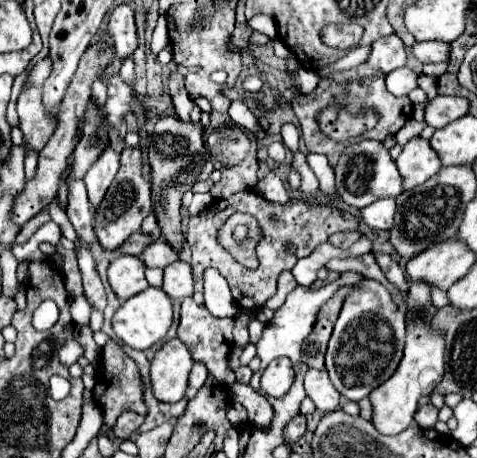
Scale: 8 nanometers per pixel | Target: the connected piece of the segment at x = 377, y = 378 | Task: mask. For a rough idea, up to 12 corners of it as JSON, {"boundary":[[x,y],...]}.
{"boundary":[[377,280],[347,296],[325,354],[359,402],[395,372],[405,314]]}

